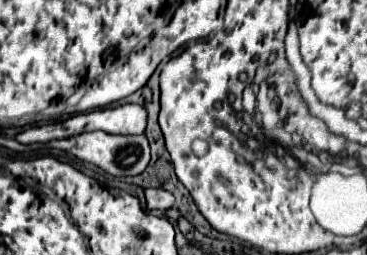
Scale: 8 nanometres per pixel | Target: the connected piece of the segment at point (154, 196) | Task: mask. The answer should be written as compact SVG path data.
M147 188L147 190L145 190L145 198L147 198L147 208L149 208L149 210L165 212L165 210L169 210L169 208L175 206L173 194L169 194L169 192L163 190L163 188Z

